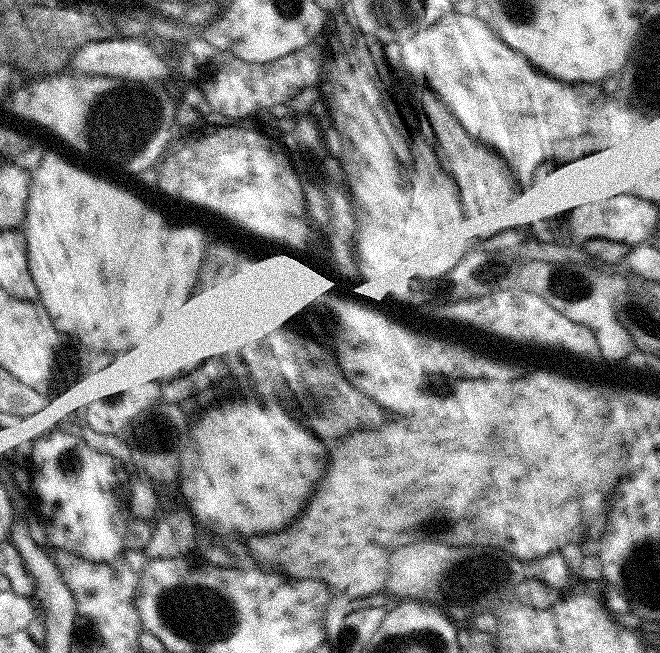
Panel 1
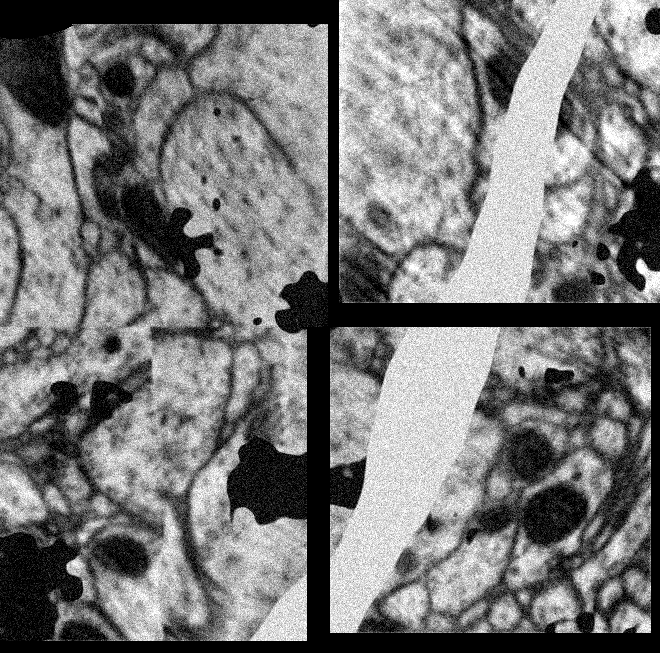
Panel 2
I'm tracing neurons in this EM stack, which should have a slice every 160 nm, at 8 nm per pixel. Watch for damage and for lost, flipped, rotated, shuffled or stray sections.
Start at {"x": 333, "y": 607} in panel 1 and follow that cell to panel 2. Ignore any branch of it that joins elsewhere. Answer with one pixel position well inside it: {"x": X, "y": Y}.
{"x": 558, "y": 216}

